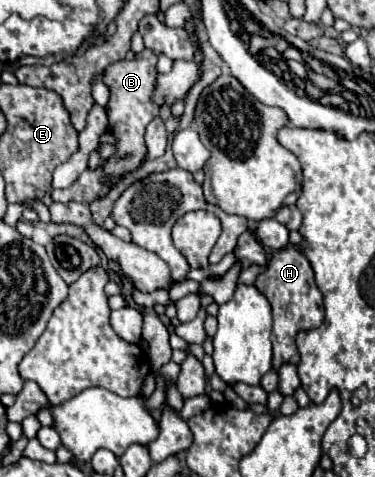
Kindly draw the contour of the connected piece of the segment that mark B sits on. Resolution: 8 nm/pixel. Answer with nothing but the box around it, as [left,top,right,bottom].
[102,50,158,178]

